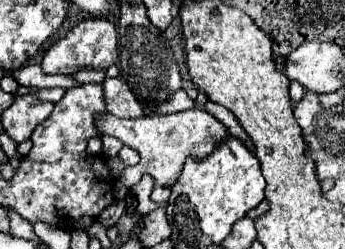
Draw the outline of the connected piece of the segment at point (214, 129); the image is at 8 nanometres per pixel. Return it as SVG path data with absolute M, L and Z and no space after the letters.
M201 108L183 110L183 112L175 112L175 114L167 114L167 116L145 114L135 120L123 120L113 114L105 114L105 116L97 118L97 130L119 138L123 144L127 144L139 152L139 156L141 156L139 164L129 166L121 174L121 182L127 188L131 188L133 184L137 184L141 180L143 174L151 174L155 178L155 188L151 192L153 202L169 200L171 188L177 182L187 158L195 158L195 160L203 162L221 146L221 142L225 142L229 138L229 130L215 116L211 116L209 112L205 112Z

